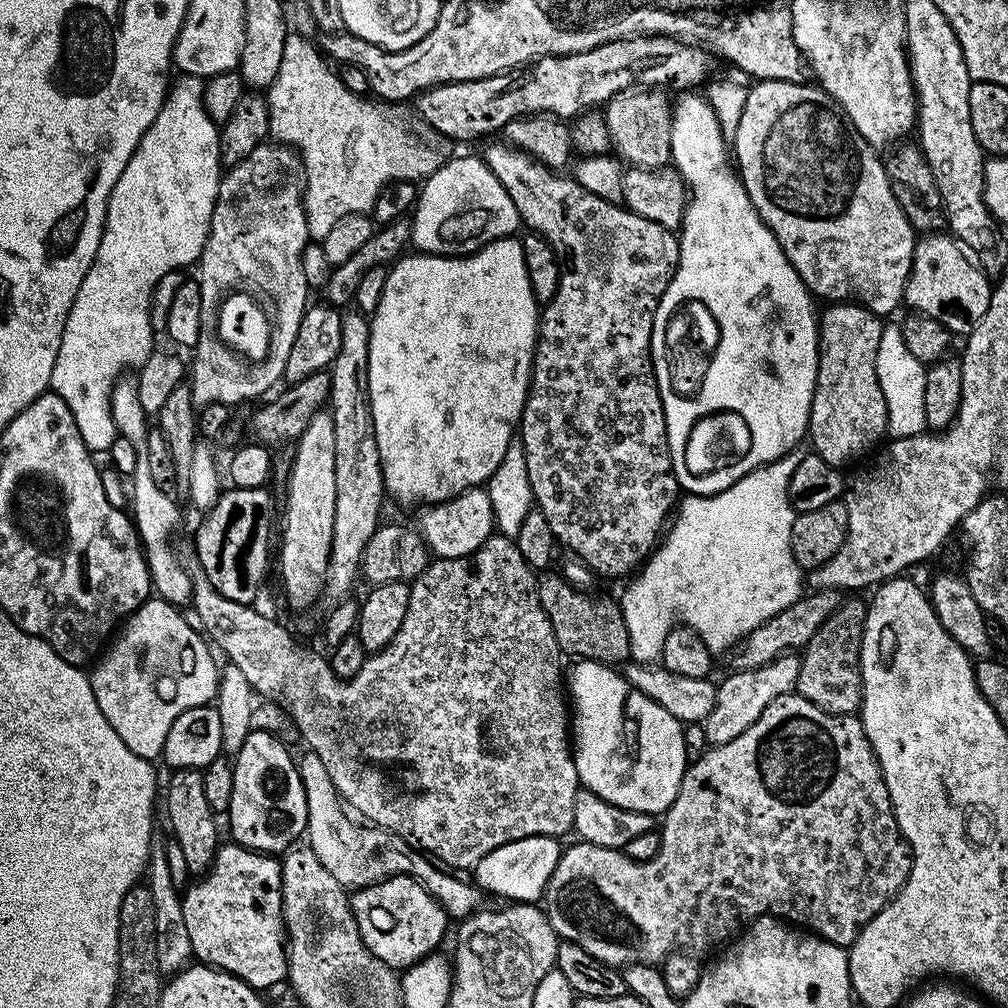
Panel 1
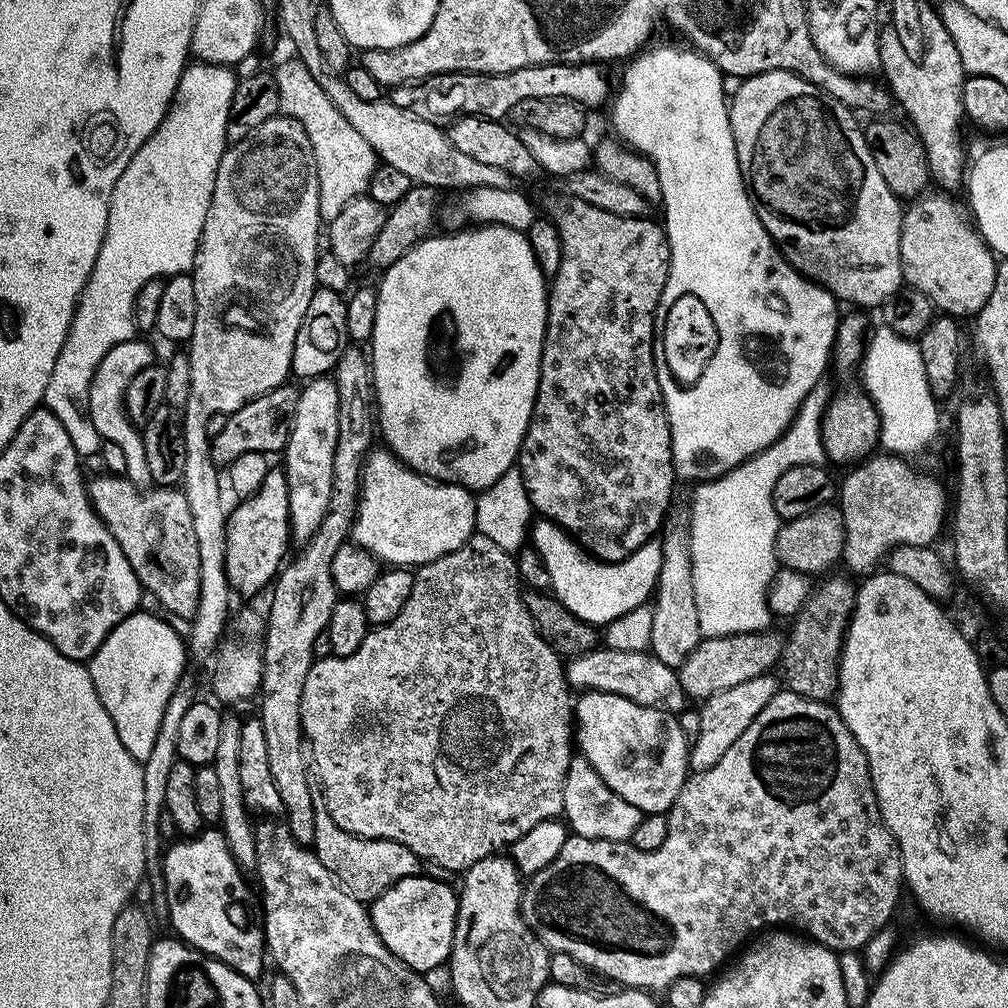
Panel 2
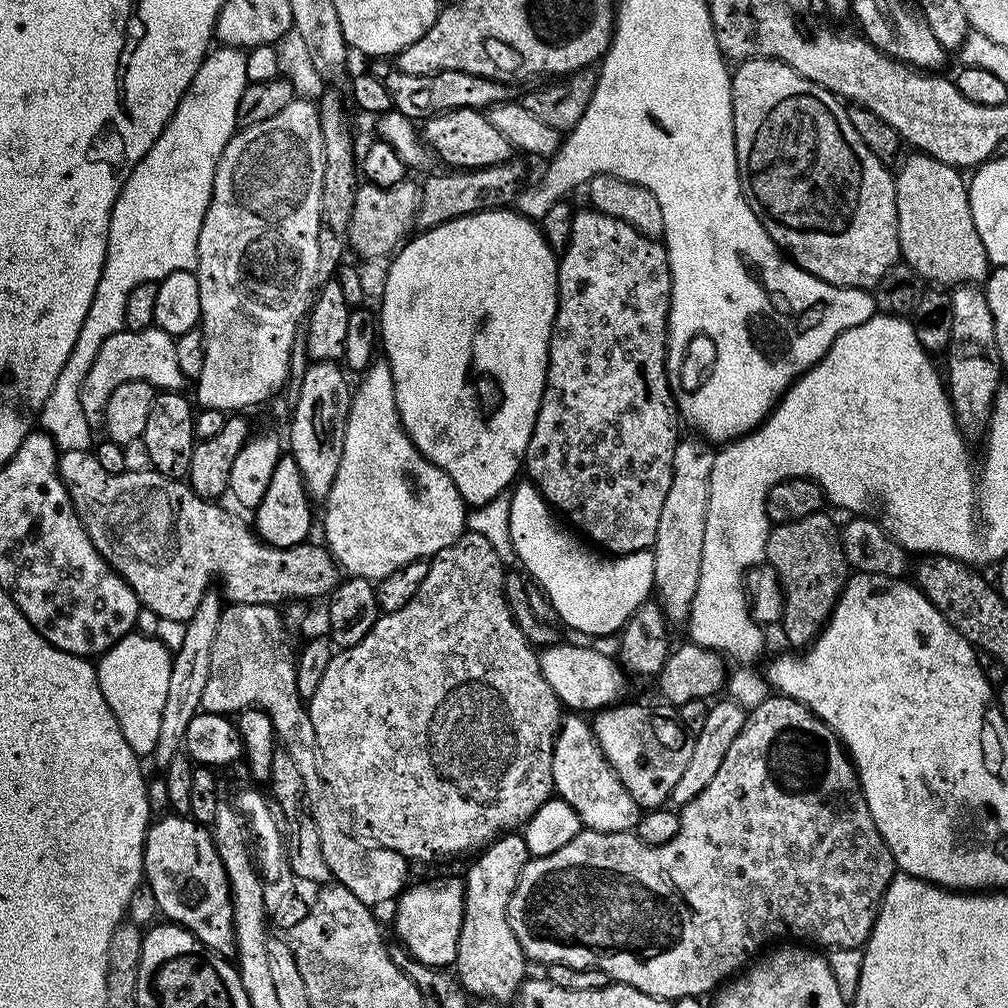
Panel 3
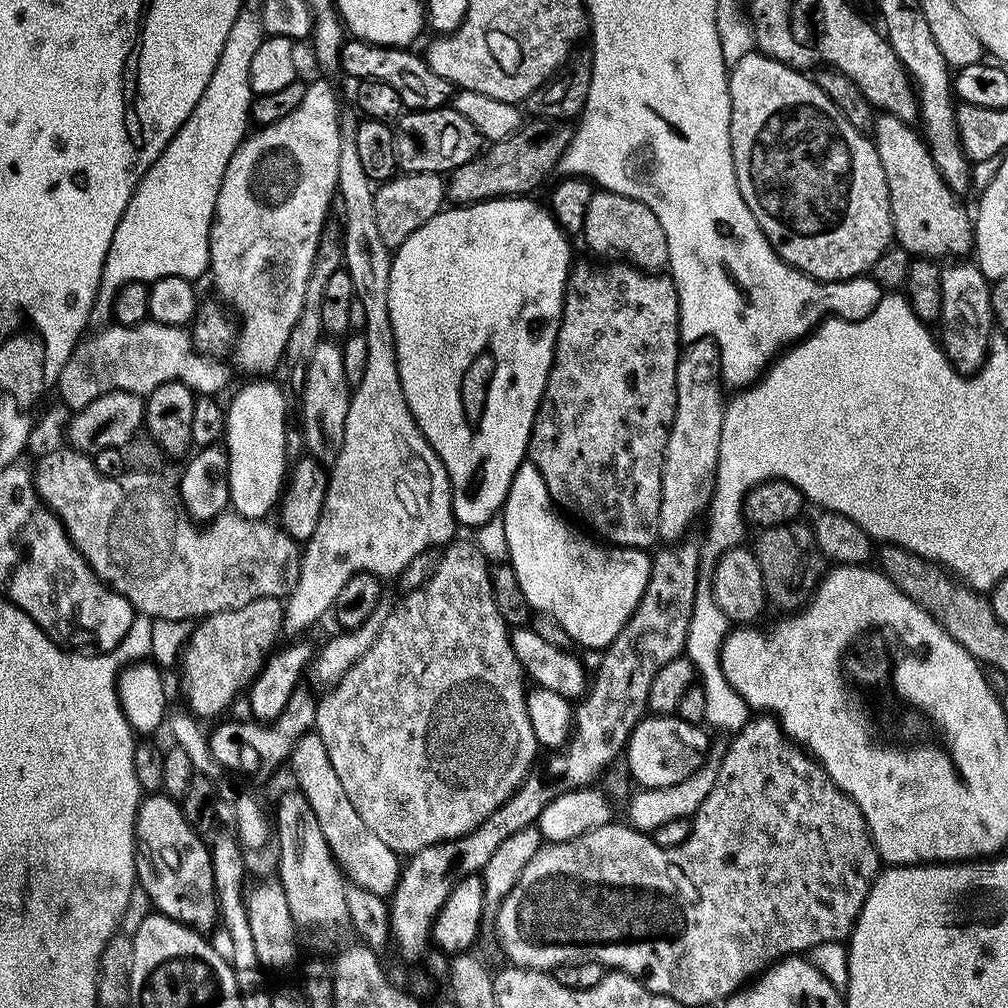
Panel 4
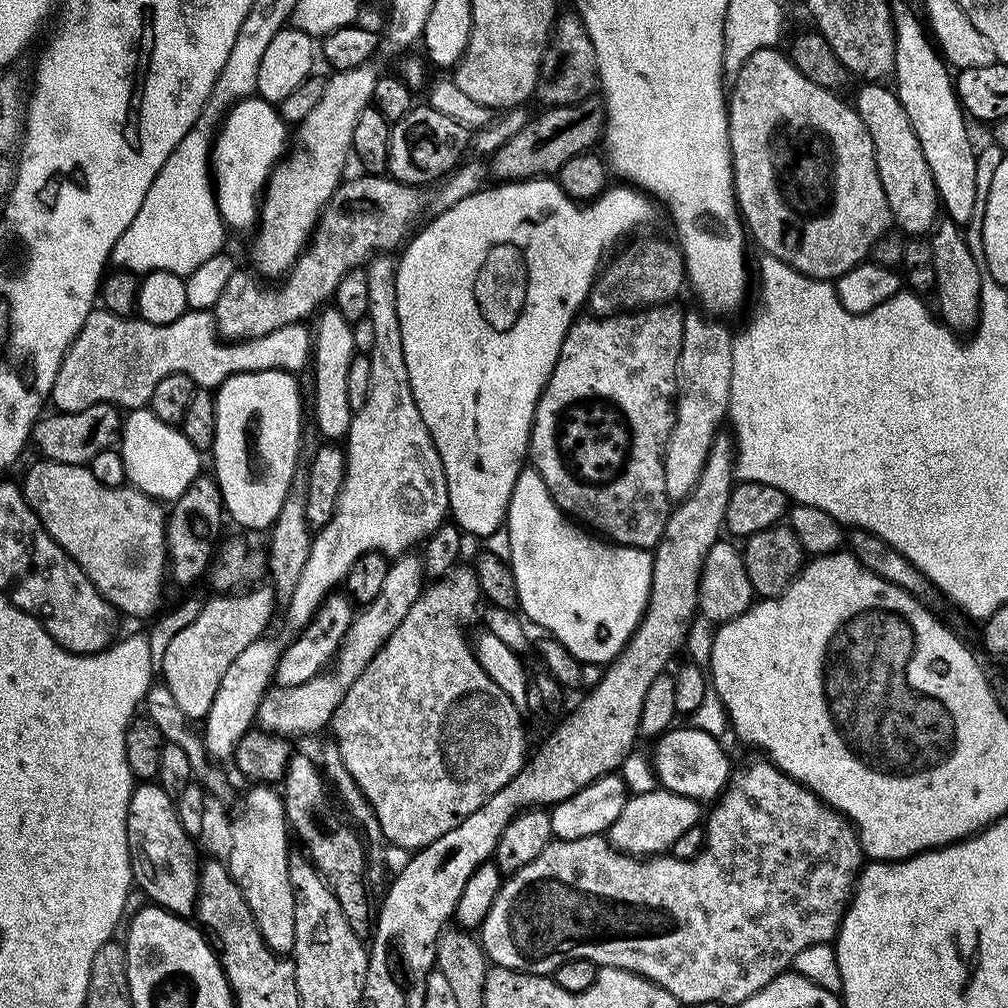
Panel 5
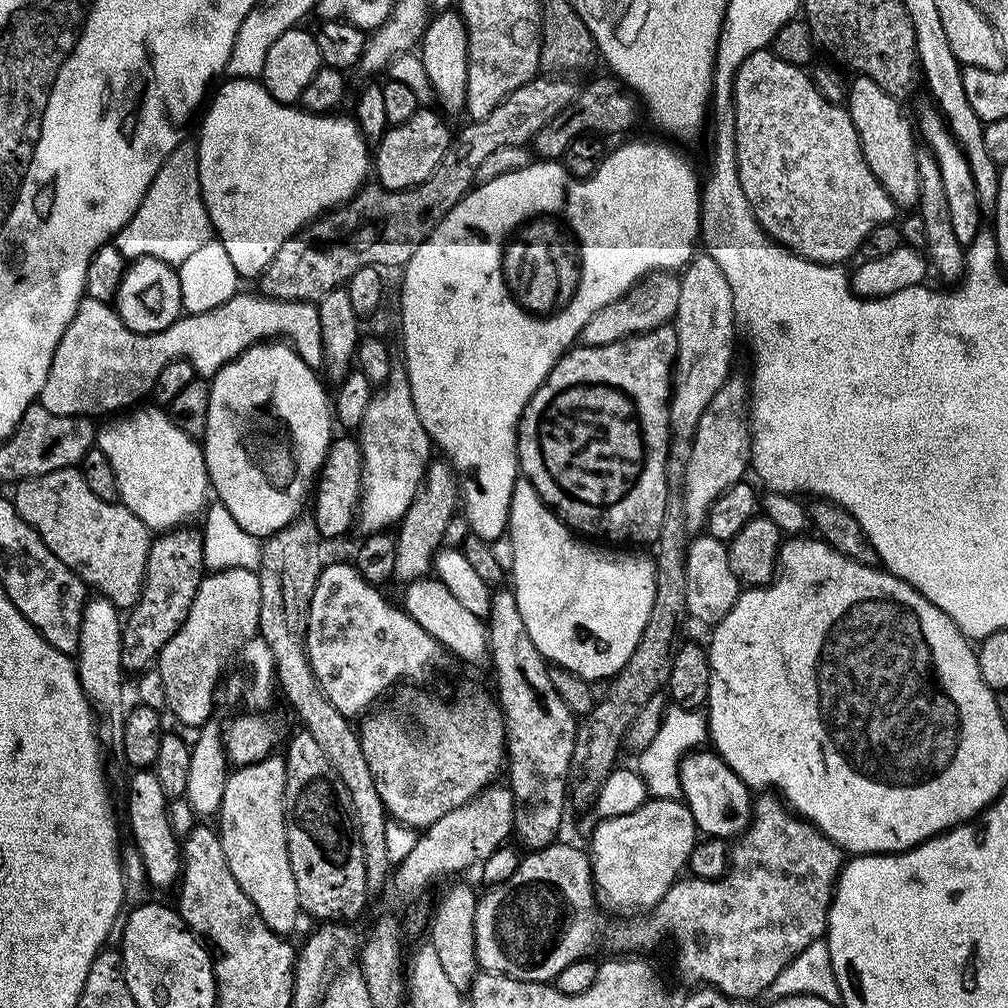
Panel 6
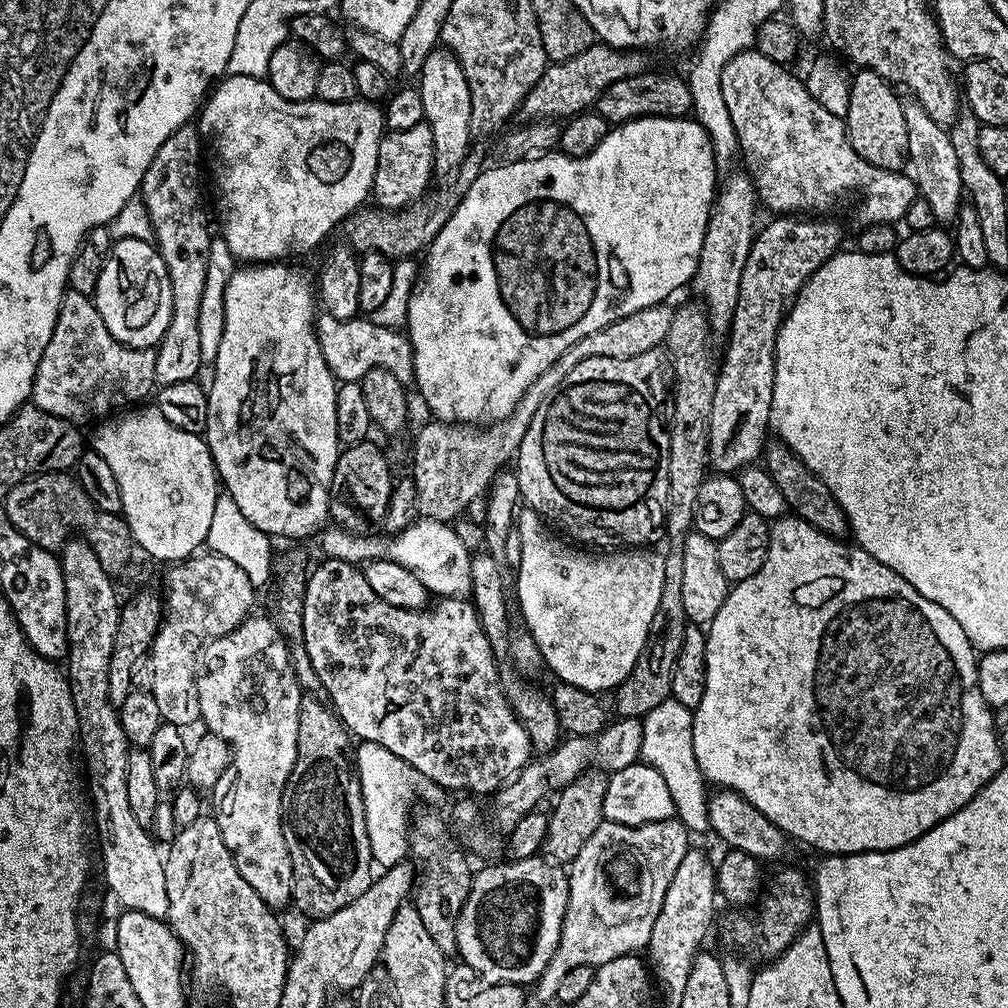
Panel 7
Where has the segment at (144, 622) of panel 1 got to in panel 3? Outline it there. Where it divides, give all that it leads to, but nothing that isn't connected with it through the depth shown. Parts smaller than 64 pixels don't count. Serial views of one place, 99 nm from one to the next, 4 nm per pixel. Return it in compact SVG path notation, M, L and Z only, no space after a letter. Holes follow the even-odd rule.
M141 632L128 633L97 659L95 667L102 698L106 698L106 706L110 706L122 730L122 738L130 742L130 750L134 750L141 758L151 757L156 751L158 726L162 726L162 706L166 706L166 689L170 687L172 654L158 639L160 638Z

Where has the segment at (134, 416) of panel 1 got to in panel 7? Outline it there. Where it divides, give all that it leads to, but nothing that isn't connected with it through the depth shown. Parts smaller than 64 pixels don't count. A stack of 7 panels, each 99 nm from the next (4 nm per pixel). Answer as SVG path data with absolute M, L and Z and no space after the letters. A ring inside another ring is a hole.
M65 291L62 298L54 334L50 334L50 342L46 342L46 350L42 350L36 377L32 379L30 400L35 407L46 410L46 414L54 414L74 425L84 426L87 420L96 422L101 418L107 418L129 406L139 405L147 401L144 399L148 395L148 399L153 395L157 387L156 348L131 348L118 342L114 334L106 330L106 322L102 322L102 314L98 314L93 297L83 291L80 291L81 293L72 291ZM321 311L314 323L324 361L337 381L359 382L370 370L385 368L394 374L394 378L398 378L398 382L406 386L413 383L415 372L412 342L403 331L378 326L371 318L339 320L326 311Z

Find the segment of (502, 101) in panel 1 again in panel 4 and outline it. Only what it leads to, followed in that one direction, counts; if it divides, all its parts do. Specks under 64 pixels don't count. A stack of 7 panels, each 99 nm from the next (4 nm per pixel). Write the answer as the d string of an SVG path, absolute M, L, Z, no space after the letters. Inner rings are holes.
M355 38L345 39L340 55L340 69L343 75L353 76L353 81L377 80L386 82L398 90L405 109L410 112L425 112L443 108L454 95L452 83L430 70L427 59L416 52L408 52L407 47L391 48L385 44L371 44Z

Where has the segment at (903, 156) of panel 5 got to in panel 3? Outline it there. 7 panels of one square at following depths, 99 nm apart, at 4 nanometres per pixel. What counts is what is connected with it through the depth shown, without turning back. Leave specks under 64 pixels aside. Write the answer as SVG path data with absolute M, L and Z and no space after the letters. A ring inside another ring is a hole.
M923 154L905 155L899 161L900 169L895 169L894 179L896 181L896 213L898 214L898 242L900 243L900 254L903 263L909 268L913 268L921 281L927 282L932 286L976 286L987 277L990 271L986 246L982 246L982 238L978 238L978 226L974 226L974 214L970 210L970 198L968 197L968 184L966 183L957 169L950 167L948 164L938 162L933 156Z

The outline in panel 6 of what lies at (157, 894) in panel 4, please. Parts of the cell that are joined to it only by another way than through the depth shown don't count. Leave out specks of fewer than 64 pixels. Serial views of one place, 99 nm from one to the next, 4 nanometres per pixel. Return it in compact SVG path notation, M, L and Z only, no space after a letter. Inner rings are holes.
M136 770L128 780L128 828L132 831L131 843L140 853L144 863L147 883L156 888L168 888L177 883L182 875L182 844L170 830L168 796L162 794L155 772Z

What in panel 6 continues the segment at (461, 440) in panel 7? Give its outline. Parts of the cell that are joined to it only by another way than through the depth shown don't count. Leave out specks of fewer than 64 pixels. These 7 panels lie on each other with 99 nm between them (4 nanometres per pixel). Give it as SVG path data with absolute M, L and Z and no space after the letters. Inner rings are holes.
M653 274L636 285L627 296L616 300L610 306L598 310L590 322L580 331L579 343L583 346L606 346L627 336L640 336L655 328L671 325L678 310L680 278L676 274ZM433 459L428 465L424 487L400 521L395 535L398 555L394 561L394 577L397 581L423 580L433 571L434 557L444 543L446 526L449 525L450 518L457 514L461 504L462 488L457 473L447 459Z

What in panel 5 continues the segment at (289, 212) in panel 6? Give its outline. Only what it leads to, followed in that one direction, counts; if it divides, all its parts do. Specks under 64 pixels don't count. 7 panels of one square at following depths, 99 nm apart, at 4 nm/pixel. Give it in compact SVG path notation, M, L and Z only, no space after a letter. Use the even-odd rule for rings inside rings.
M256 94L246 100L239 100L224 113L212 141L212 183L216 194L216 205L220 211L220 217L225 225L232 228L251 229L258 220L258 201L261 199L264 185L268 182L268 175L272 169L285 159L284 147L288 144L289 125L280 117L277 105L261 100Z

